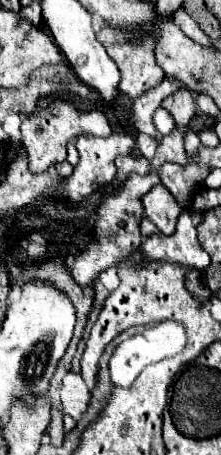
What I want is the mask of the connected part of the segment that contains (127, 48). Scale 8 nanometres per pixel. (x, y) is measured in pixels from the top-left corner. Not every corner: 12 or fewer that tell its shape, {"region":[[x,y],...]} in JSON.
{"region":[[109,24],[97,32],[121,72],[119,90],[131,100],[161,84],[155,38],[139,44]]}

